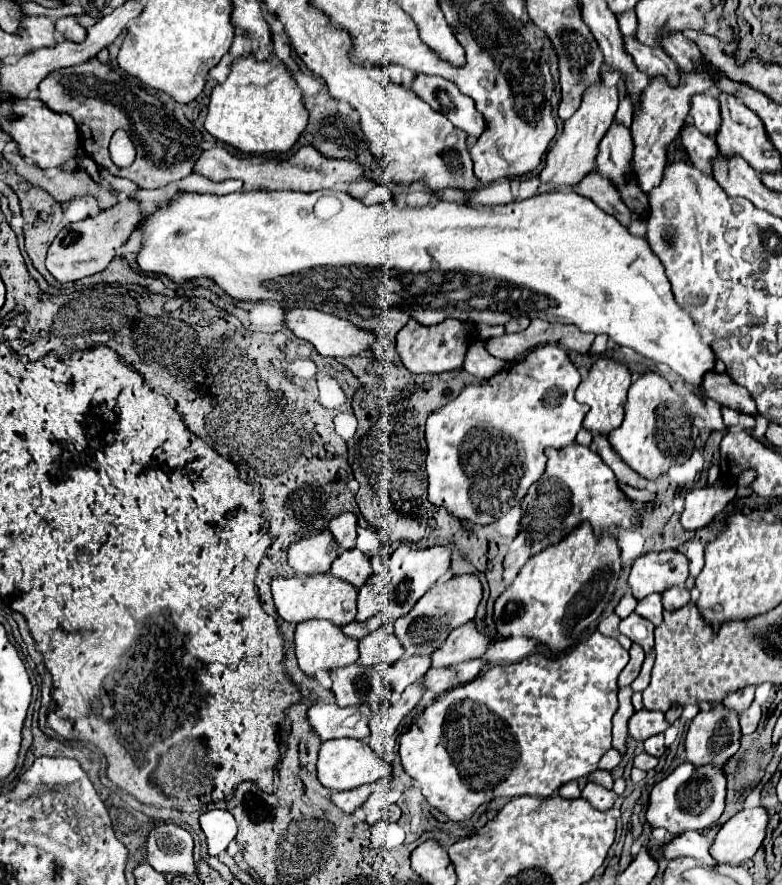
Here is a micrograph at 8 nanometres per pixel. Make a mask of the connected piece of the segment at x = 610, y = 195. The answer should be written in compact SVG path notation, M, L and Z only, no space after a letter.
M592 172L592 174L588 174L578 186L574 186L572 188L574 192L578 192L578 194L582 194L582 196L586 196L586 198L590 198L596 206L600 206L606 214L610 214L610 216L614 216L622 226L630 226L630 222L632 222L632 212L626 208L626 204L620 200L620 196L618 196L618 192L616 192L616 188L608 182L608 180L604 180L604 178L600 178L596 172Z

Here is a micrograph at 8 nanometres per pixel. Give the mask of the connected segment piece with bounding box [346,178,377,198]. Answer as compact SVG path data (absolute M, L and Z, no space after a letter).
M362 178L358 180L358 183L351 183L346 192L355 198L361 198L376 185L375 182Z

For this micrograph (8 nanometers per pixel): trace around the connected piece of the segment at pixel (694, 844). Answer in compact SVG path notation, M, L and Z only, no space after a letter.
M686 832L686 834L678 834L674 836L670 842L666 842L662 846L662 856L666 860L678 858L678 856L692 856L696 860L702 860L708 866L714 866L716 862L712 860L708 848L710 848L710 840L706 840L700 832Z

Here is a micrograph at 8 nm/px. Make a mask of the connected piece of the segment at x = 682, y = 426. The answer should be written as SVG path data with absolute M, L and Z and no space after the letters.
M656 372L642 374L628 390L628 402L624 406L624 422L608 434L608 442L612 450L622 458L624 464L628 464L634 472L644 476L646 480L656 480L668 472L674 464L684 464L692 452L694 452L694 440L692 440L692 418L684 410L684 398L670 386L670 382Z

